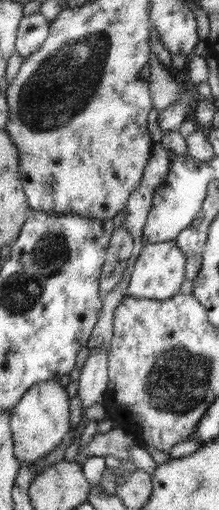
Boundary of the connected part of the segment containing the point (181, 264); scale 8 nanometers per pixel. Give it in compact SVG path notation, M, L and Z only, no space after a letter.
M175 240L142 246L135 265L133 265L131 279L127 285L127 295L155 301L169 300L175 296L175 293L179 293L181 289L181 283L185 281L185 265L188 265L185 263L185 256Z

